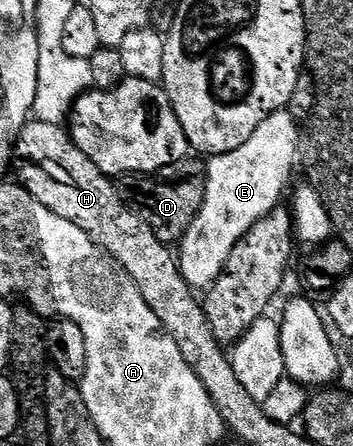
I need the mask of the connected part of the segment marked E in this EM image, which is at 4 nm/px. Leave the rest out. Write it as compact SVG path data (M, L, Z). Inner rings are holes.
M282 109L272 114L256 129L254 136L250 136L250 140L246 140L246 144L242 144L234 152L218 154L207 159L208 178L206 177L204 203L198 216L190 223L188 231L178 243L180 271L193 290L211 290L212 285L224 273L224 266L230 260L234 248L243 242L244 237L260 220L281 205L280 197L292 178L292 169L296 166L296 153L300 150L300 130L288 113L287 109Z

